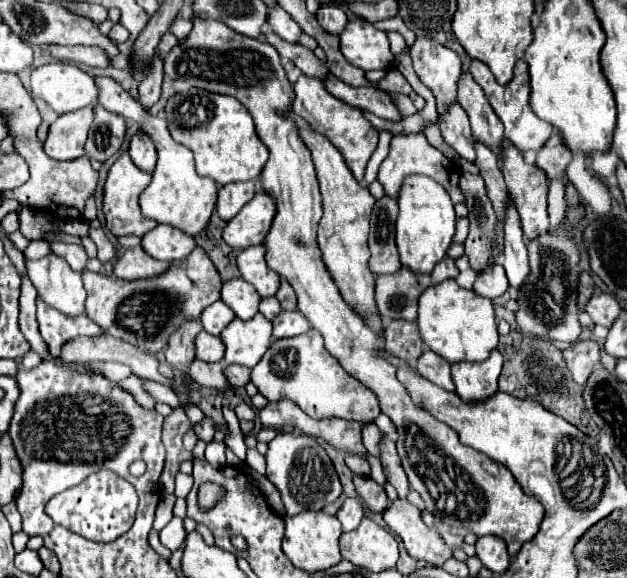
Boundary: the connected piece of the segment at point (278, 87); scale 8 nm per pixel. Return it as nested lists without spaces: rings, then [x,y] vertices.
[[[195,17],[187,39],[179,41],[179,45],[163,55],[163,65],[167,77],[211,93],[231,95],[251,113],[257,135],[269,149],[269,161],[261,173],[263,189],[277,201],[277,215],[265,239],[267,265],[291,283],[299,299],[299,311],[311,327],[323,335],[325,349],[351,377],[377,395],[381,413],[393,421],[399,433],[397,451],[411,489],[423,497],[435,519],[451,527],[467,529],[477,537],[497,535],[507,543],[509,555],[515,557],[521,545],[535,537],[543,519],[543,505],[539,505],[535,497],[523,493],[521,485],[504,465],[465,447],[449,425],[437,421],[429,411],[411,401],[397,379],[397,367],[377,355],[379,349],[383,351],[383,331],[381,335],[373,331],[341,297],[339,287],[323,263],[317,245],[317,225],[323,209],[315,165],[311,163],[305,143],[299,139],[295,125],[281,115],[291,109],[295,93],[279,63],[275,47],[267,41],[239,35],[215,19]]]

